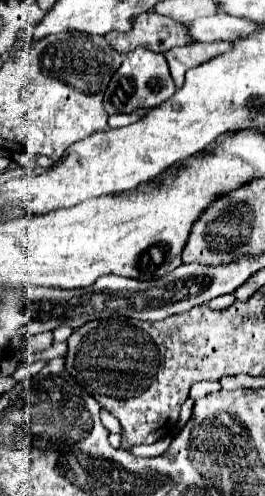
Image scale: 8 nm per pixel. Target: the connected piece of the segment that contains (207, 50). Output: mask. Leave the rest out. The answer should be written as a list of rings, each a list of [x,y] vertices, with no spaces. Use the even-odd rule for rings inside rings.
[[[220,40],[220,42],[210,42],[210,44],[186,44],[186,46],[170,48],[164,56],[170,66],[170,74],[176,86],[180,88],[184,84],[184,74],[190,66],[198,66],[214,56],[224,54],[226,50],[230,50],[230,42]]]

